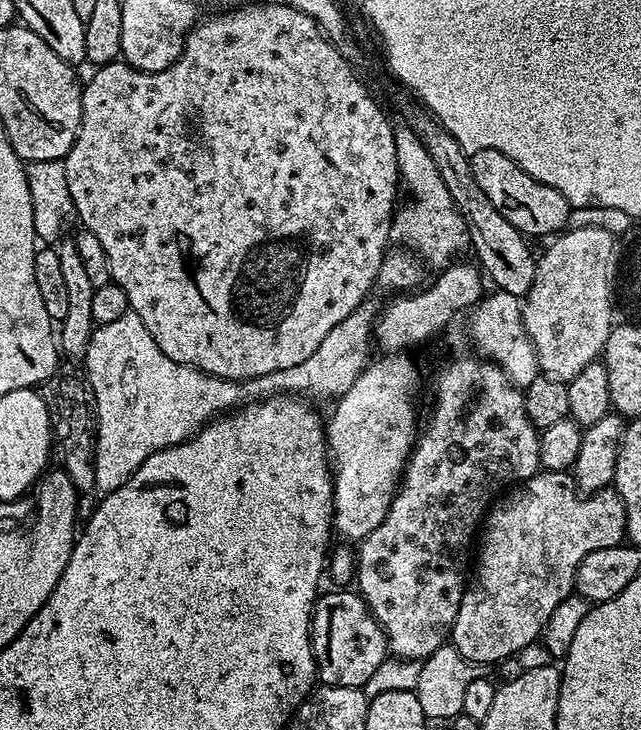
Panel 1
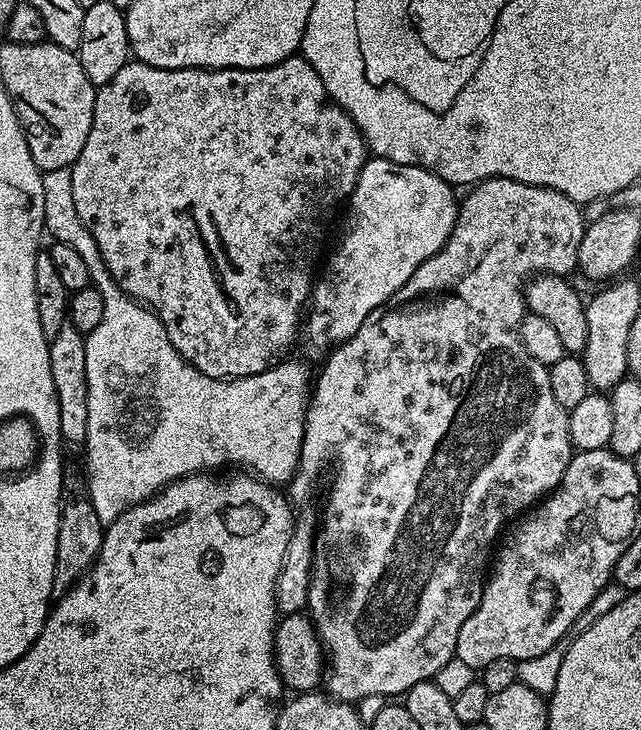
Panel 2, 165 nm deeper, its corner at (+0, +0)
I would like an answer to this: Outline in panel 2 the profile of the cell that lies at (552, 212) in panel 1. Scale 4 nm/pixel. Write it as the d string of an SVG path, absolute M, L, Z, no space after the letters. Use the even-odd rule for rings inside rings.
M501 176L482 180L469 192L472 193L465 200L463 197L459 201L460 209L454 230L446 246L438 250L438 254L426 258L426 262L422 262L422 266L418 266L418 270L410 274L410 282L406 282L406 286L402 286L402 290L398 290L381 308L374 309L349 340L335 345L327 353L328 361L325 362L320 377L317 380L315 377L310 392L308 414L304 419L300 464L290 481L290 496L293 501L306 499L311 494L320 471L331 460L336 460L332 489L324 504L324 521L318 524L314 536L312 585L308 588L306 609L330 665L326 672L326 692L334 700L359 702L362 698L371 696L400 698L418 682L435 678L438 670L442 670L442 666L446 666L446 662L455 657L458 630L462 630L466 618L470 618L470 614L478 610L478 602L482 602L484 582L494 556L494 545L501 539L510 522L555 490L558 482L562 482L562 474L566 474L566 466L570 466L574 455L568 421L569 409L558 406L558 401L554 398L548 365L538 362L538 358L531 356L524 348L524 343L520 340L520 324L526 315L524 285L532 277L567 277L568 272L577 271L578 248L582 246L586 227L586 219L580 213L583 212L581 205L575 204L573 200L566 198L566 194L553 188L523 184Z

